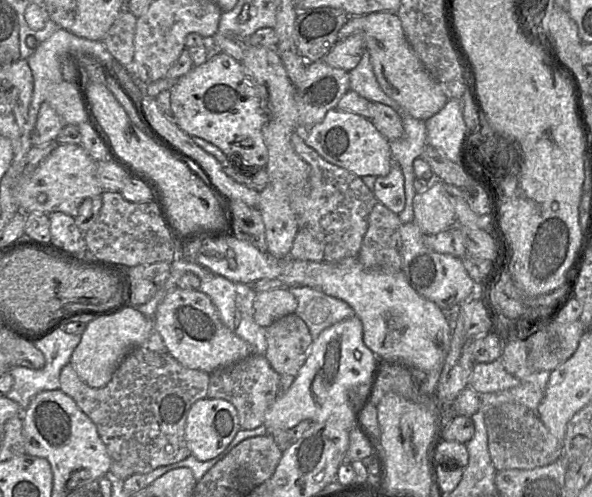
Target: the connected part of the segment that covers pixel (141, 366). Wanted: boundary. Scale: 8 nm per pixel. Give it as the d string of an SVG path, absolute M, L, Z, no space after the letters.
M152 330L148 339L132 349L114 372L110 382L101 388L92 388L77 375L70 363L60 373L59 389L72 398L77 406L95 424L100 438L113 461L134 473L146 474L157 467L176 463L190 455L185 439L185 424L190 407L207 396L210 374L180 364L167 350L160 334Z

